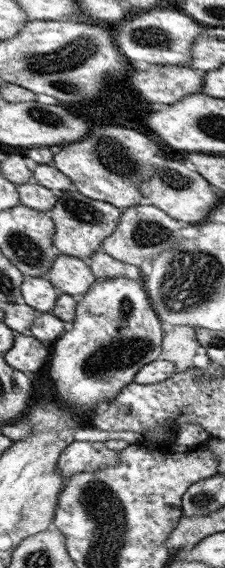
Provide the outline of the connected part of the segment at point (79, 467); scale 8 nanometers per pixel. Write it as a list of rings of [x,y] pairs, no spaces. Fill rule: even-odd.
[[[72,440],[58,455],[56,470],[65,486],[71,475],[116,466],[116,460],[118,451],[106,448],[102,442]]]

